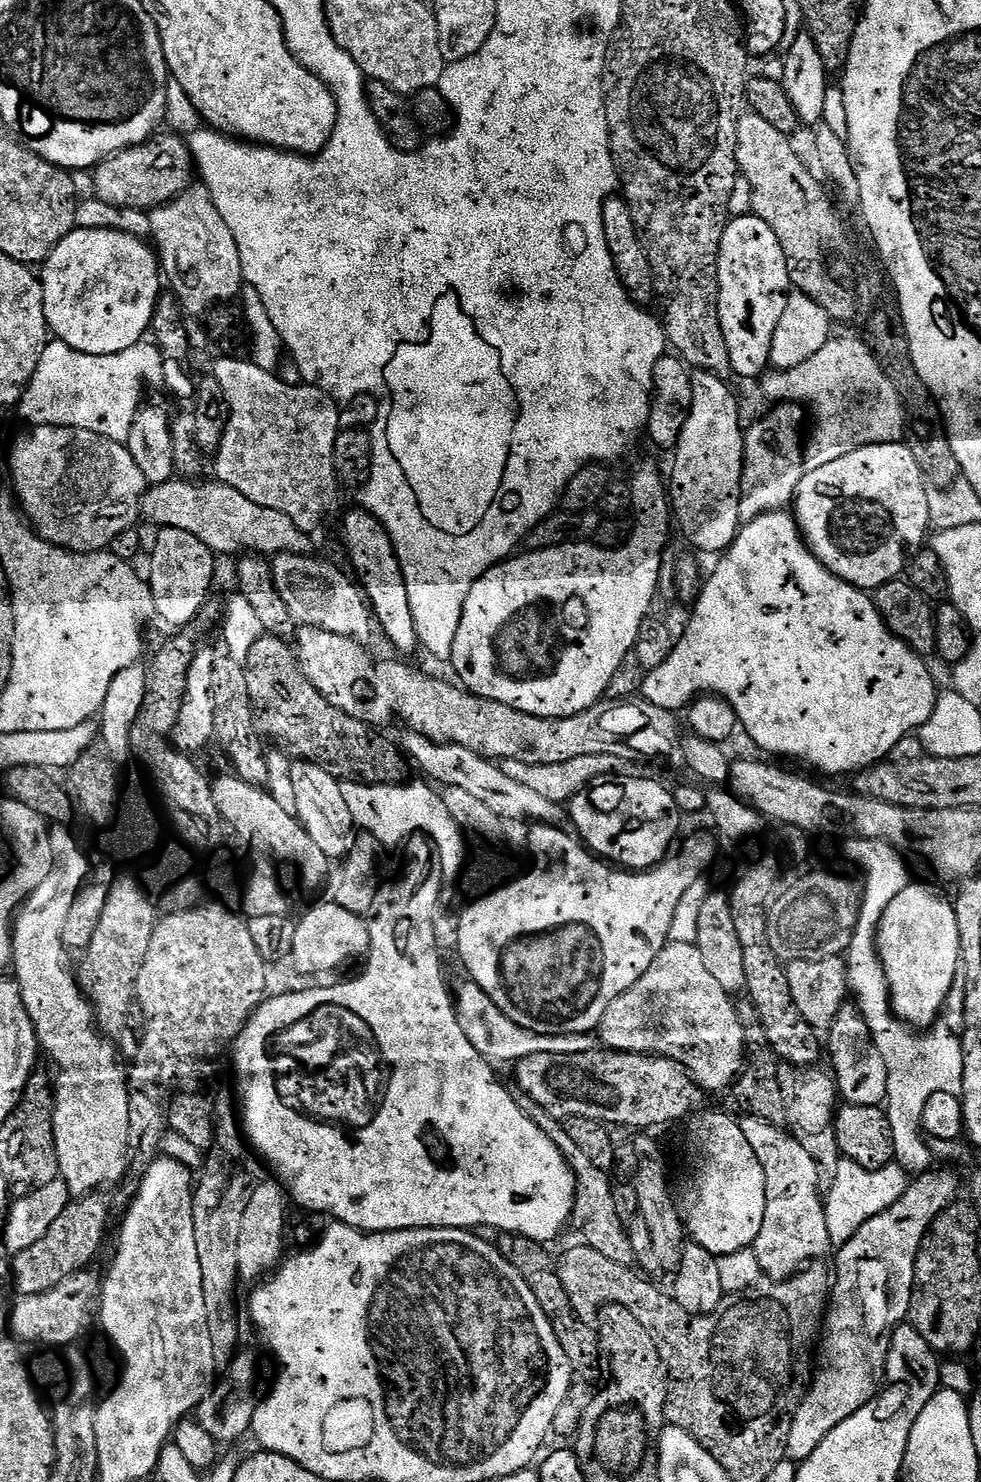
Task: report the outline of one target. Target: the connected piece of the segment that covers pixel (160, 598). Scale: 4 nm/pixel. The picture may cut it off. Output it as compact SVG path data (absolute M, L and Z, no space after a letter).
M160 528L155 534L152 569L146 572L146 579L152 586L156 616L164 619L172 630L179 630L186 627L210 599L208 591L211 590L212 579L216 576L218 560L194 534L172 528Z

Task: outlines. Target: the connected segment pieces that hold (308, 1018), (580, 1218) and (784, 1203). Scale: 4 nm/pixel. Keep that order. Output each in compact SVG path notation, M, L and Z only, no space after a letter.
M316 1004L316 1008L300 1016L300 1020L292 1020L292 1024L276 1028L276 1032L264 1040L264 1060L268 1060L268 1076L272 1076L276 1104L280 1104L280 1108L288 1108L292 1116L294 1104L282 1104L278 1100L280 1078L286 1070L284 1066L296 1066L306 1070L306 1074L326 1074L340 1060L348 1060L352 1070L362 1072L362 1086L366 1086L368 1122L360 1126L360 1132L368 1132L368 1128L380 1120L380 1112L384 1112L384 1104L388 1104L388 1092L392 1092L392 1076L396 1076L396 1068L392 1060L388 1060L388 1052L384 1052L384 1044L380 1044L380 1036L372 1036L368 1020L364 1020L360 1012L348 1008L348 1004Z
M541 1115L538 1123L540 1129L546 1133L550 1140L556 1144L556 1149L564 1155L572 1175L576 1178L576 1200L572 1203L572 1218L570 1228L580 1235L579 1243L591 1250L598 1250L605 1258L610 1258L614 1263L635 1265L636 1260L628 1241L626 1223L617 1217L617 1210L614 1207L612 1197L613 1185L608 1182L609 1175L605 1169L594 1166L580 1150L570 1142L570 1138L564 1133L564 1125L561 1121L553 1120L550 1116Z
M744 1118L738 1125L744 1143L751 1148L764 1175L764 1221L754 1245L758 1266L765 1277L785 1281L809 1262L819 1261L823 1252L830 1248L825 1201L822 1199L822 1188L820 1192L820 1180L816 1177L816 1164L812 1161L815 1159L813 1153L775 1124Z

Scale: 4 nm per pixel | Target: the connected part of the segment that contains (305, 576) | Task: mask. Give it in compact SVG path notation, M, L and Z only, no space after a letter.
M279 554L271 563L272 582L288 616L299 627L326 630L367 645L374 619L364 592L352 585L351 575L343 576L334 565L314 559L313 555Z

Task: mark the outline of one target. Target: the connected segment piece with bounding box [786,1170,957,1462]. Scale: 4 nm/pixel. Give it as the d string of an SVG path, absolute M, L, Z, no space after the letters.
M929 1170L909 1183L898 1202L870 1218L849 1241L839 1245L818 1355L804 1399L792 1416L787 1459L808 1460L826 1434L871 1402L876 1371L885 1363L893 1331L908 1319L920 1244L934 1218L956 1199L955 1174Z

